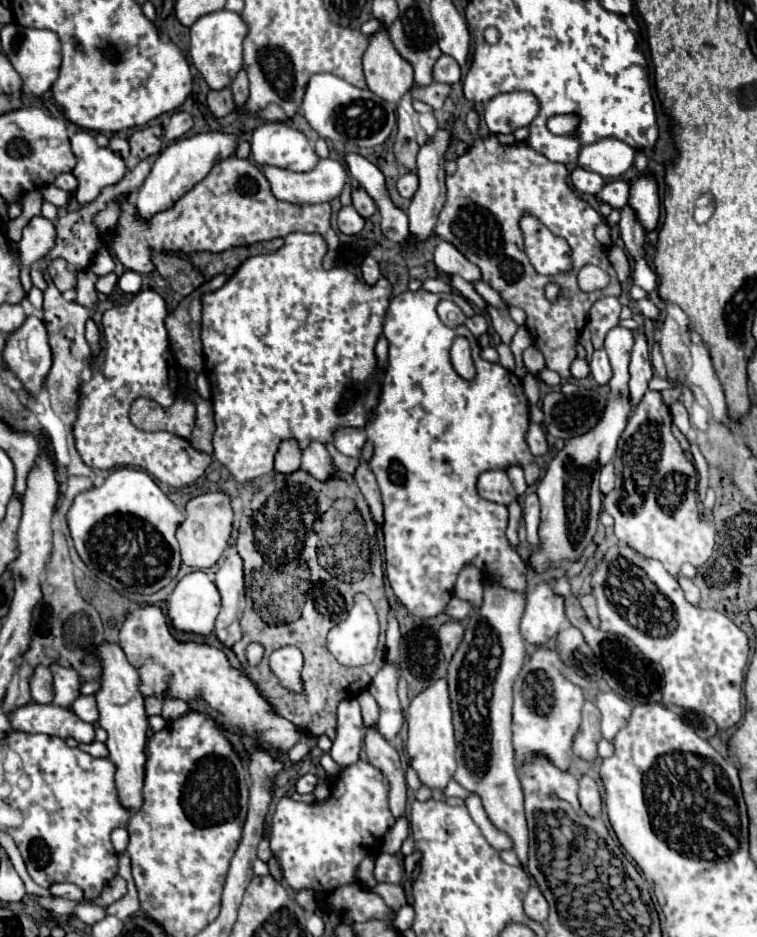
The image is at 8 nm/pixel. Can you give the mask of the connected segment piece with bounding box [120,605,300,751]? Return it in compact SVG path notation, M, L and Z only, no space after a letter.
M156 605L136 609L128 615L120 631L120 647L126 653L128 661L140 673L142 695L146 697L156 695L158 699L164 699L164 693L168 693L170 697L182 701L192 701L196 697L202 697L206 703L210 703L210 707L214 707L224 715L228 725L238 727L246 735L256 737L260 743L272 749L288 751L300 739L298 727L288 723L288 719L278 717L270 709L270 705L258 695L250 679L242 677L228 663L224 651L194 641L184 645L178 643L168 629L164 613Z

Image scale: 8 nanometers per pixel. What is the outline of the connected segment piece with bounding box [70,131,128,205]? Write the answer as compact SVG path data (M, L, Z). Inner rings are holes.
M78 131L72 135L72 151L78 159L74 167L74 177L78 179L76 201L80 205L92 203L100 191L108 185L116 185L126 175L126 163L112 153L96 145L88 131Z

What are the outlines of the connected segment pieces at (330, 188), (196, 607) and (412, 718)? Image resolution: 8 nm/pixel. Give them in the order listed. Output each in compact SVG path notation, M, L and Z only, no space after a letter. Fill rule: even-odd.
M320 159L318 165L308 173L284 171L284 169L270 167L270 165L264 165L262 173L264 173L266 181L270 183L270 191L276 199L288 201L288 203L300 203L300 205L302 203L328 203L340 195L344 183L346 183L346 169L336 159Z
M194 571L180 579L168 599L168 617L180 633L208 637L220 611L220 593L204 571Z
M438 679L432 687L424 689L418 697L412 699L406 721L408 721L406 753L412 769L418 773L420 781L430 789L444 789L456 771L456 759L454 759L456 741L454 741L452 709L450 709L446 679Z

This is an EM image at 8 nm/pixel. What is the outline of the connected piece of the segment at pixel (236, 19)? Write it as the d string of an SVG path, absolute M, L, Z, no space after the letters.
M226 9L208 13L190 27L190 57L210 89L220 91L228 87L242 69L242 41L246 31L248 27L240 15Z

